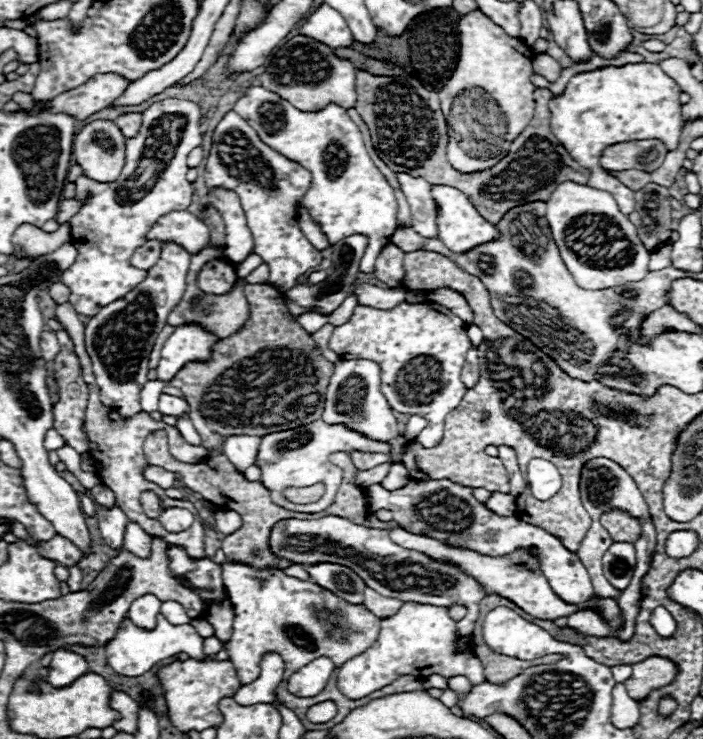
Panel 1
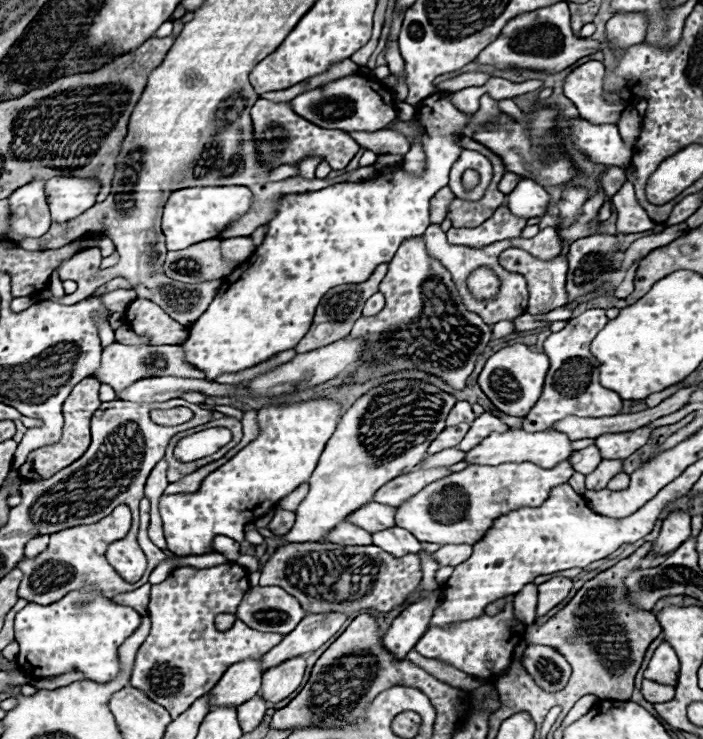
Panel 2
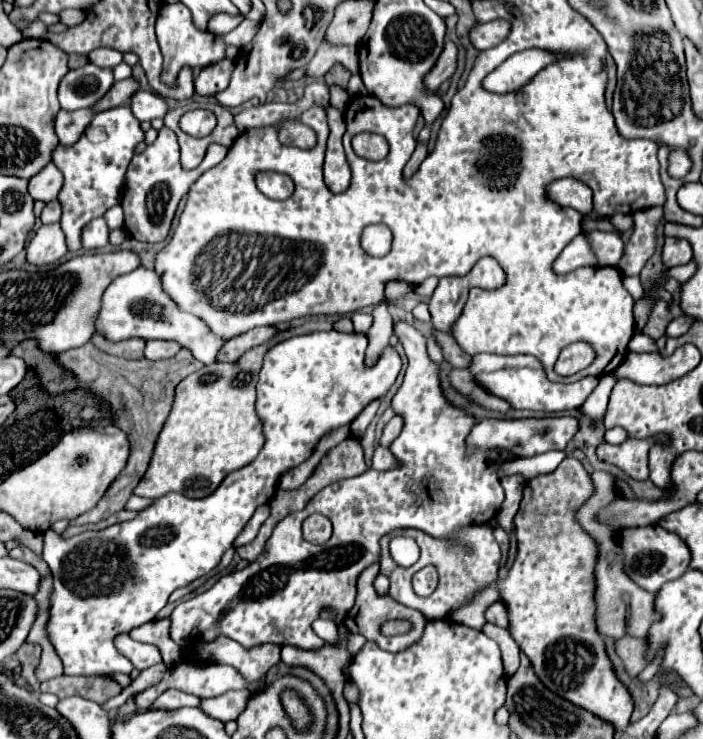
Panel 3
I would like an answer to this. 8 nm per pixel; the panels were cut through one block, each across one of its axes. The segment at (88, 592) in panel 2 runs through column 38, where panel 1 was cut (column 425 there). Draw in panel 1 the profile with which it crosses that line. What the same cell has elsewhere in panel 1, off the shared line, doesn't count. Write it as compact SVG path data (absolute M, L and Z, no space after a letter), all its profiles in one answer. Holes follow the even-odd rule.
M406 602L394 614L382 620L382 630L378 640L366 652L354 656L338 670L338 690L348 698L364 698L386 684L392 684L398 676L412 674L416 678L428 678L440 674L446 680L452 676L466 676L472 684L486 682L484 668L474 654L456 652L458 640L456 622L448 616L448 608L432 604Z

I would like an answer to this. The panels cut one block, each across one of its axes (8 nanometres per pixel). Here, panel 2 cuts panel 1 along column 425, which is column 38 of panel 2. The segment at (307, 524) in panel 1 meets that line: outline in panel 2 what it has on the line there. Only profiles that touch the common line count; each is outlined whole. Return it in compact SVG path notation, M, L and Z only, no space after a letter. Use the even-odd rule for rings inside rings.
M144 498L140 504L140 532L138 532L138 544L148 560L148 568L144 572L144 580L136 582L136 584L128 584L124 582L118 574L114 574L114 568L110 568L106 564L106 546L114 540L124 538L130 530L132 515L126 505L120 504L112 514L108 514L106 518L94 522L94 524L86 524L86 526L74 526L74 528L66 528L60 532L50 534L50 544L46 548L46 552L34 556L34 558L22 558L20 564L16 564L16 568L20 568L24 572L24 578L20 582L18 588L18 596L24 596L28 602L36 602L36 604L52 604L56 600L60 600L60 596L66 596L68 592L82 588L84 584L96 584L100 586L100 590L108 596L114 598L116 594L122 592L132 592L136 588L140 588L142 584L148 582L148 576L152 572L152 568L162 562L166 558L166 554L156 548L148 536L148 522L150 522L150 502ZM60 564L66 564L68 568L60 568ZM44 568L44 570L42 570Z

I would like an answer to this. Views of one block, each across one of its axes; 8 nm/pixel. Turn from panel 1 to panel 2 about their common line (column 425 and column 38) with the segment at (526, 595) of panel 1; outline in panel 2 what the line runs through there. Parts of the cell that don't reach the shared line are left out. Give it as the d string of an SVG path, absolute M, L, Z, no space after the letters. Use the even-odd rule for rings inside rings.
M44 534L44 536L36 536L36 538L32 538L32 540L26 544L26 556L36 556L36 554L40 554L46 546L48 546L48 536L46 536L46 534Z

